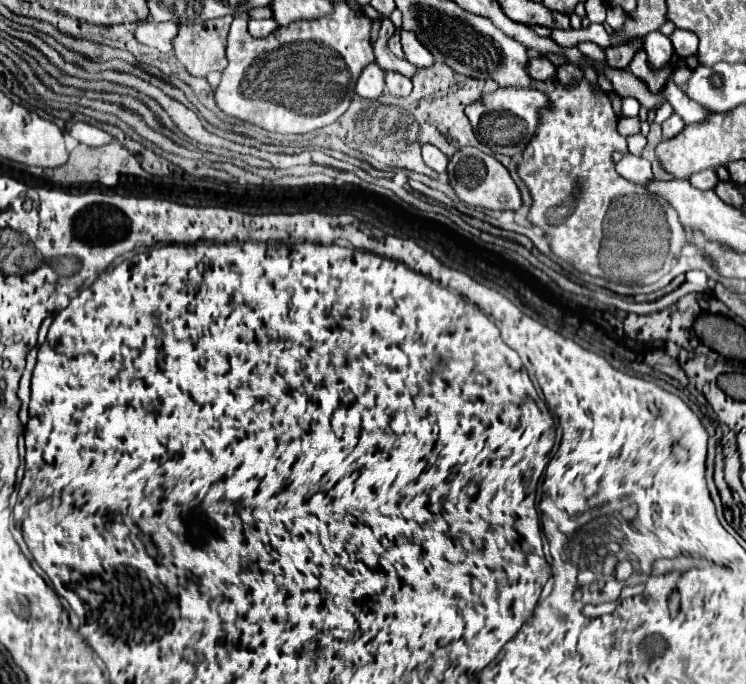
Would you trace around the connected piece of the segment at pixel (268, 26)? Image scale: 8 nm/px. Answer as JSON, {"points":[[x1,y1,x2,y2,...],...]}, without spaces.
{"points":[[269,18,269,20,249,20,249,34,253,38,265,38,275,30,277,30,277,26,275,26,273,18]]}

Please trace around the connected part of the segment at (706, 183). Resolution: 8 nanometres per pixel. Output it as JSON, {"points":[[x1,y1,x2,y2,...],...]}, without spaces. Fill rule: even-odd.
{"points":[[703,170,703,172,699,172,699,174,693,174,693,176,689,178,689,182,691,182,695,188,699,188,699,190,713,190,713,188,717,186,719,178,717,178,717,172,715,172,715,170]]}

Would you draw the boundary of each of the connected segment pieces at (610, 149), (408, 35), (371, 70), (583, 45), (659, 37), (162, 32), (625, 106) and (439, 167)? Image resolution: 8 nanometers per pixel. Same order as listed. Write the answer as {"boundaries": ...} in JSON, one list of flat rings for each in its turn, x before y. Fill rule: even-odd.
{"boundaries":[[[551,78,547,82,553,84,551,92,545,92,547,98,551,98,551,108,547,108,547,112,539,112,539,132,535,132,531,144,527,144,521,154,521,162,517,164,517,174,527,184,533,200,527,220,545,232,551,252,557,258,569,262,575,270,583,274,599,276,599,272,603,272,603,268,599,266,599,244,603,240,603,218,607,214,607,208,615,196,629,196,639,192,639,184,633,184,619,176,613,166,613,152,627,152,627,140,617,132,619,116,613,110,611,98,599,88,591,88,585,78,575,86,563,86,557,78],[563,202,573,202,573,210,565,218,563,226,551,226,547,220,547,212]],[[401,30,401,44,403,44,403,52,405,52,407,60,413,66,417,66,417,68,429,68,435,62,433,54,417,40,417,36,413,32]],[[369,64,359,76,355,92,365,100,377,100,385,92,385,72,377,64]],[[591,41,581,42,577,45,580,52,591,59,600,62,602,65,608,65,604,50]],[[649,32,647,36,643,36,645,40,645,52,647,52,647,58,649,58,649,64,655,68,655,70,661,70,663,66,669,64,669,60,673,58,673,46,671,46,671,40,667,36,663,36,661,32]],[[143,20,137,26,135,38,137,42,157,48,159,52,171,52,173,50,173,38,177,36,177,24,175,22,151,22]],[[624,98,622,101,622,113,624,117,635,117,639,114,641,106,634,98]],[[423,144,421,148,423,148,423,160,425,160,425,164,429,168,433,168,435,172,445,172,445,168,447,168,447,156,439,148,435,148,431,144]]]}

